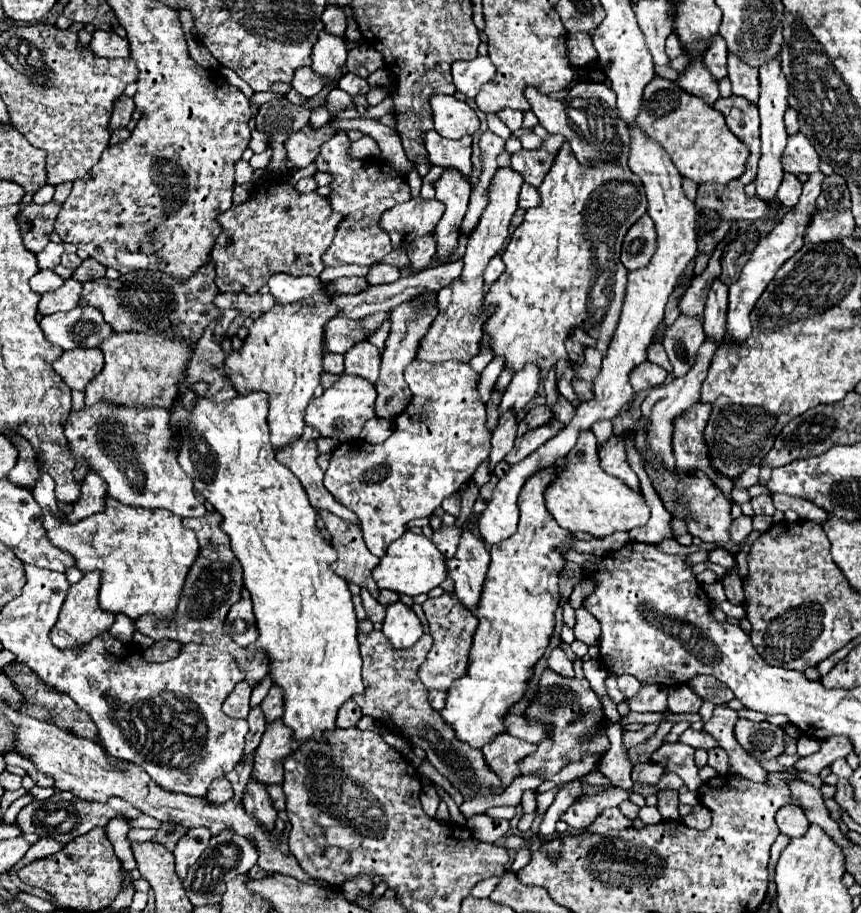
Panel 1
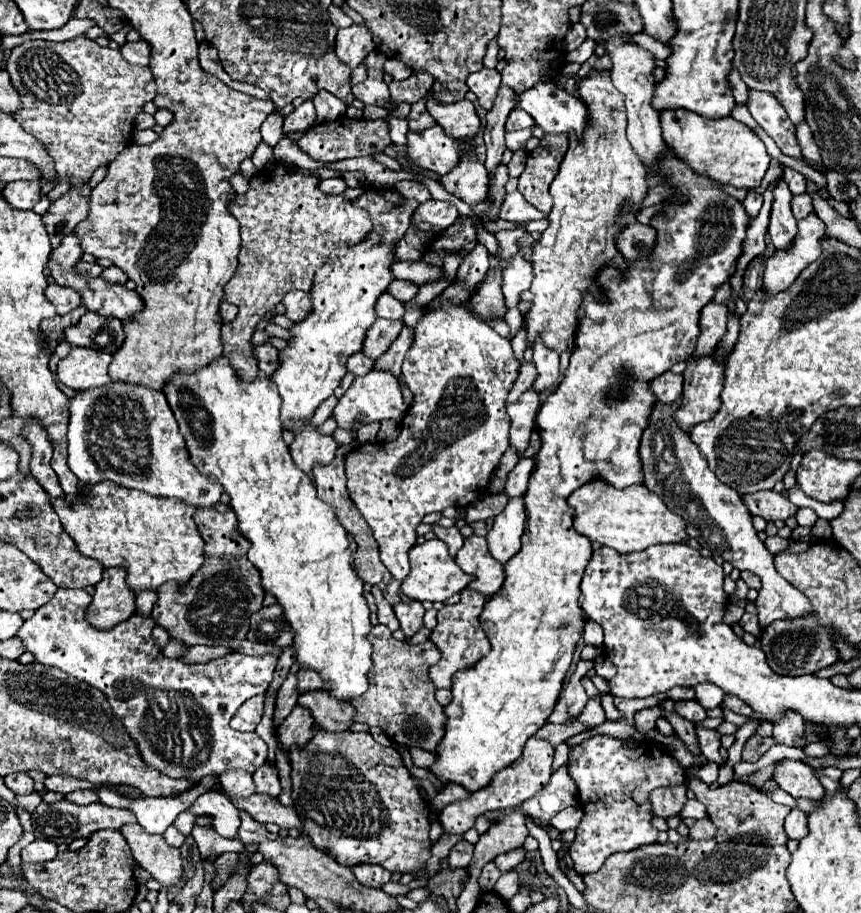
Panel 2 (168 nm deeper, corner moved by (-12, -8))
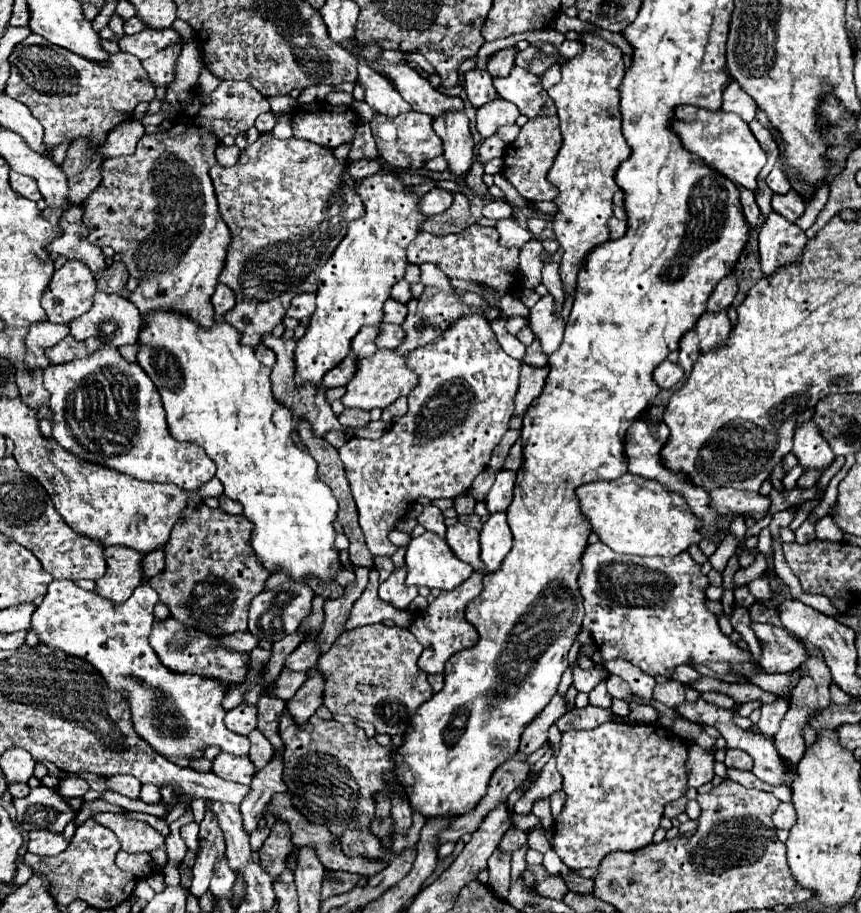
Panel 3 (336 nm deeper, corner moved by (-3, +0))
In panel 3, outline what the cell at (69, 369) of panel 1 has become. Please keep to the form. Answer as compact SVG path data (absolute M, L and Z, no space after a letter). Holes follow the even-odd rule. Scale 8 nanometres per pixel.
M70 334L60 342L60 354L46 354L50 364L66 364L76 358L84 358L92 352L96 352L102 346L98 338L88 338L88 340L76 340Z

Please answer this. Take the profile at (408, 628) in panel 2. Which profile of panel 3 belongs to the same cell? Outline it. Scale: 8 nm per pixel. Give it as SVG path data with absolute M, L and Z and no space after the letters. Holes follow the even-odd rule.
M406 564L400 568L394 568L390 578L384 584L380 584L380 598L400 610L408 608L410 602L418 596L418 588L406 586L404 578L406 578Z

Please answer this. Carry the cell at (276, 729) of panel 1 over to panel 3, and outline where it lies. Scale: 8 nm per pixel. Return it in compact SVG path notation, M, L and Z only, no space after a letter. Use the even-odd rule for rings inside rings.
M310 670L304 686L300 686L294 698L286 702L286 708L290 710L296 722L306 722L322 706L322 692L324 692L324 678L320 678L316 670Z

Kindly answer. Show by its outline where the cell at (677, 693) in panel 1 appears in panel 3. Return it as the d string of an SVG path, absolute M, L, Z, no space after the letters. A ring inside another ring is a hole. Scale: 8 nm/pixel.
M668 680L664 684L656 684L652 696L656 700L660 700L662 704L670 706L670 708L676 708L678 704L684 702L684 684L676 682L676 680Z

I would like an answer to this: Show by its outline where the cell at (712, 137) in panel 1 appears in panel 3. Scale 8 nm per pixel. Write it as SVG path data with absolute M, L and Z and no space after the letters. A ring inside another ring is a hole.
M680 106L676 108L676 122L672 128L680 136L686 150L698 154L708 166L724 174L734 184L756 190L758 174L766 166L766 152L760 148L758 140L740 116L726 114L722 110L710 112L698 106Z

